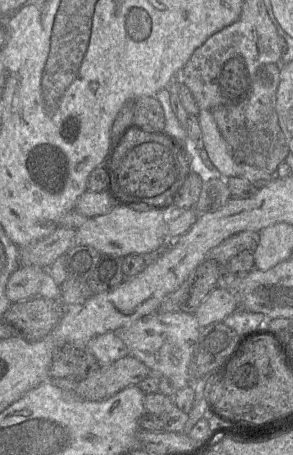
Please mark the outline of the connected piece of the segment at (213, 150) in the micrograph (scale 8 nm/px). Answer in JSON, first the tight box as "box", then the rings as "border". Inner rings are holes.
{"box":[197,110,238,178],"border":[[[200,110],[197,116],[203,135],[204,149],[212,164],[223,178],[238,176],[238,165],[223,139],[216,121],[209,110]]]}

